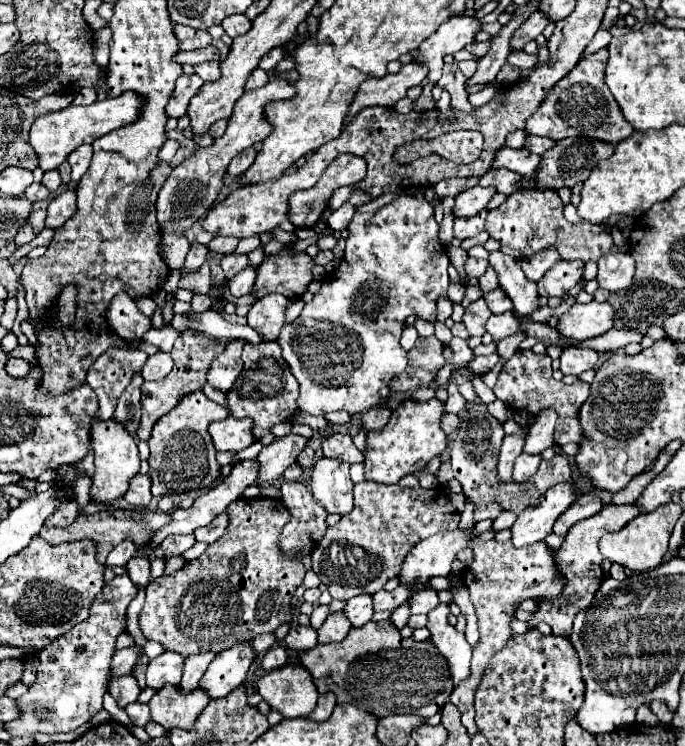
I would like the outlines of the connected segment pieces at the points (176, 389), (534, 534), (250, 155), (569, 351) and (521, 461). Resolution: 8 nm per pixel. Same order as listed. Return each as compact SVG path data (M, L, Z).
M189 328L185 332L179 334L179 338L175 340L175 346L171 350L171 358L175 362L173 370L159 382L145 382L143 388L141 388L141 410L143 410L143 416L141 416L141 424L139 424L139 430L137 430L137 436L139 440L149 440L151 436L151 428L153 424L163 416L167 414L169 410L173 410L183 396L195 392L195 390L201 390L203 384L205 384L205 376L207 376L207 370L211 368L213 360L225 350L225 344L223 342L213 342L209 340L207 336L199 334L197 330Z
M575 482L569 484L555 484L537 500L537 504L525 508L517 516L517 522L511 526L511 542L513 546L521 548L539 540L545 540L551 534L555 520L577 500L579 490Z
M247 148L245 152L241 152L241 154L237 154L237 158L229 164L229 168L227 168L227 172L231 174L231 176L239 176L239 174L243 174L251 164L253 164L253 160L255 160L255 156L257 156L257 152L255 152L255 148Z
M565 348L561 354L561 372L579 376L585 370L591 370L599 362L599 354L593 348Z
M521 454L521 456L515 460L515 468L513 468L513 478L515 478L515 482L523 484L525 480L529 480L529 478L537 472L539 462L541 462L541 456Z

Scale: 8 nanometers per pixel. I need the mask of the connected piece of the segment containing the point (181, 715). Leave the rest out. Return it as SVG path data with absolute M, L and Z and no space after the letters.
M167 684L161 688L161 692L155 692L155 696L149 702L151 720L159 722L167 730L171 728L191 730L195 718L201 714L207 702L209 696L205 696L201 688L195 688L193 692L189 692L189 696L181 696L181 692L177 692L177 686Z

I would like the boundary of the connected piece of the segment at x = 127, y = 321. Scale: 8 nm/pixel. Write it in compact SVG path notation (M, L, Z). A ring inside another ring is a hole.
M125 292L117 294L111 300L107 322L111 330L117 336L125 336L125 340L139 340L151 328L151 320L143 316L143 312L133 302L133 298L129 298L129 294Z

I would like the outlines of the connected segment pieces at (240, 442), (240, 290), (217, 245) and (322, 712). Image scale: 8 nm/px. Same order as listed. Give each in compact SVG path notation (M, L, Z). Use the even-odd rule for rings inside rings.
M227 416L221 422L213 422L209 426L209 434L213 436L213 444L219 452L225 450L243 450L253 444L253 420L241 418L237 420L235 416Z
M247 266L247 268L245 268L241 274L239 274L239 276L235 276L233 280L229 280L229 290L231 290L231 294L233 294L235 298L249 294L249 292L253 290L255 278L257 278L257 272L255 272L255 268Z
M215 236L207 248L213 252L213 254L231 254L235 248L237 248L239 240L237 236Z
M331 692L329 694L319 694L317 708L309 714L309 718L315 720L315 722L323 722L323 720L327 720L331 716L333 706L335 706L335 696Z

